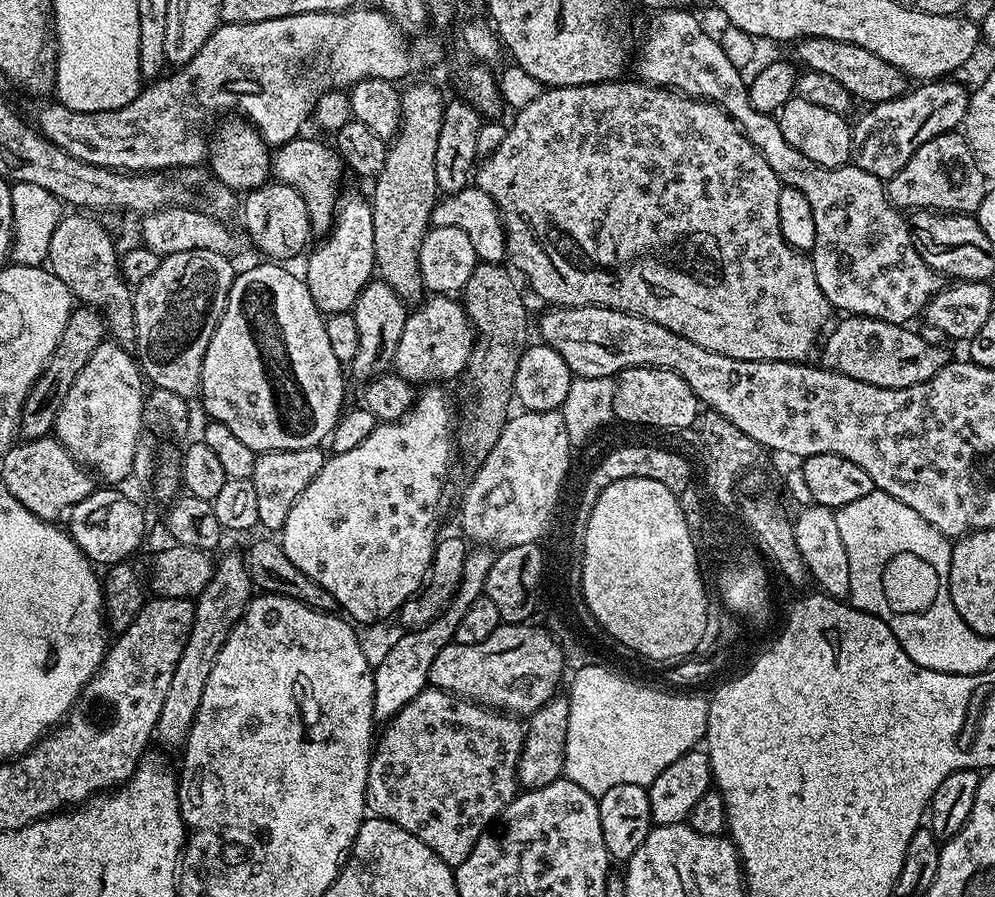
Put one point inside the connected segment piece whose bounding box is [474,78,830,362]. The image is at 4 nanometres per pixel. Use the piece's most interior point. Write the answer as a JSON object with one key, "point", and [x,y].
{"point":[681,210]}

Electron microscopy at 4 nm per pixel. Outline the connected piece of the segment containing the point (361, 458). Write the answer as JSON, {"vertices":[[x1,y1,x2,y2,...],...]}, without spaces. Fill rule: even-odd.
{"vertices":[[425,387,413,400,411,408,403,418,377,423,370,436,358,446,354,446,354,450,346,450,346,454,329,455,324,461,322,470,318,470,314,482,310,482,310,486,302,490,298,502,294,502,294,510,290,510,290,518,286,518,286,526,282,530,282,537,284,536,282,547,286,558,290,558,290,562,294,562,298,570,302,570,302,574,314,578,318,586,330,590,337,605,341,609,345,608,343,611,353,621,361,620,364,624,372,624,375,620,386,619,387,616,395,617,400,611,402,602,409,600,419,590,428,575,428,567,432,564,432,555,438,539,436,523,440,520,440,499,444,496,444,479,448,476,452,456,454,460,454,408,453,405,452,408,448,405,448,396,440,388,443,387]]}

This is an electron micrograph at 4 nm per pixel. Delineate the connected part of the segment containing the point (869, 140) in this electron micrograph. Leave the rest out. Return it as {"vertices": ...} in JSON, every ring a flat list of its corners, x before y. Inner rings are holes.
{"vertices":[[941,78,924,82,890,102,871,105,868,113,860,121,855,121,852,129,852,154,858,167,887,182,906,166,906,162,910,162,918,146,943,132,957,131,968,113,970,92,954,81]]}

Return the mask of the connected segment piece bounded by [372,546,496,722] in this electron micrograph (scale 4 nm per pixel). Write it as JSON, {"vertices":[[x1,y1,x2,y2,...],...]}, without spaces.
{"vertices":[[473,547,466,558,466,566,462,566,462,582,454,594,452,605,441,616,434,618,430,626,422,626,422,630,404,632,389,646,388,653,381,658,380,665,375,665,372,674,374,682,372,714,377,721,393,720,419,692,429,687,430,662,434,662,434,658,438,656,438,650,455,641,458,622,462,622,462,614,466,614,470,602,484,595,486,574,490,574,490,566,494,566,495,561,496,552,491,547]]}

